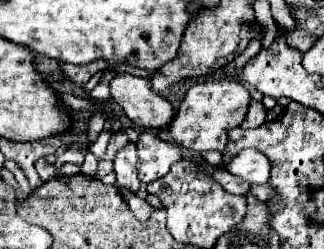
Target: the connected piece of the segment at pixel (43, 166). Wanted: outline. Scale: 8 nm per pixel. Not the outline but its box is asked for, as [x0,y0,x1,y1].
[35,158,57,182]

